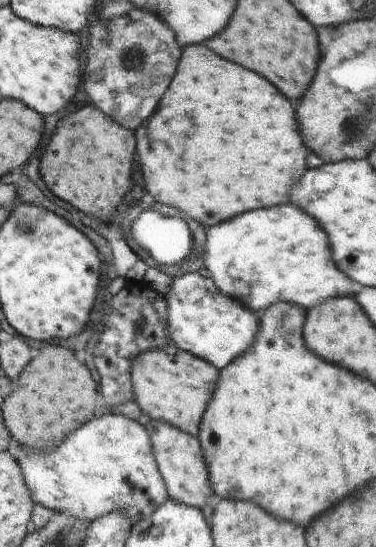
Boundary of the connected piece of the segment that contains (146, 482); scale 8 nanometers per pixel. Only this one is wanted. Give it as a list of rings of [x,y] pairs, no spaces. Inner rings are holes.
[[[101,412],[99,416],[103,418],[95,418],[93,422],[89,422],[89,426],[77,429],[59,450],[52,453],[29,453],[20,446],[16,459],[24,472],[26,485],[29,486],[35,503],[89,523],[109,513],[117,513],[125,515],[132,525],[137,524],[151,517],[165,501],[171,500],[154,455],[153,442],[148,430],[139,421],[122,414],[105,415]]]

